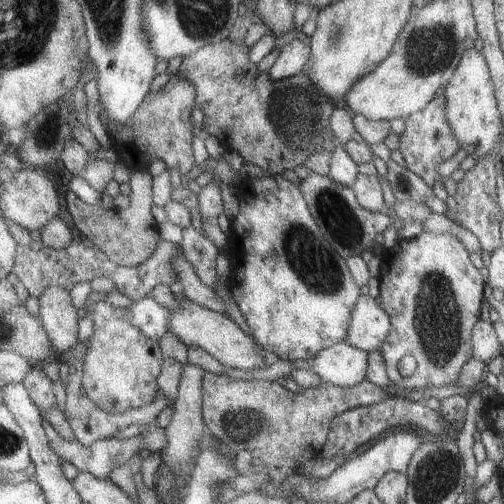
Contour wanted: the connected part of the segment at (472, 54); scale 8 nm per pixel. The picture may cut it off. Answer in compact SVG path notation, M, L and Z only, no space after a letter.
M469 48L446 86L445 114L449 116L449 124L453 126L453 132L457 134L461 147L465 148L466 156L471 156L476 161L481 156L487 155L502 140L503 126L499 118L500 110L495 106L495 99L491 74L483 54L475 48Z

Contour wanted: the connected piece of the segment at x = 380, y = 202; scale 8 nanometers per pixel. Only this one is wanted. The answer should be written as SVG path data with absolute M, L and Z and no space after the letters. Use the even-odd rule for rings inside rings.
M373 161L360 164L357 169L359 176L352 189L355 191L359 204L370 211L385 213L387 210L385 198L383 198L383 190L377 179L378 172Z

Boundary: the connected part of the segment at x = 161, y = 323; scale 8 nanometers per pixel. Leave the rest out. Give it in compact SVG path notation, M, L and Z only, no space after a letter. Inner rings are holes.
M147 295L144 299L133 301L129 306L131 312L131 324L137 326L145 336L151 340L161 342L163 336L168 333L169 320L173 316L173 310L157 302L152 295Z

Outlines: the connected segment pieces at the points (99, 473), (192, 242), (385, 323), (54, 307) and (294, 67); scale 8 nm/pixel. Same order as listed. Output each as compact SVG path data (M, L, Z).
M43 420L49 444L55 450L62 462L72 462L80 471L91 473L100 478L109 477L109 472L115 466L126 464L128 460L139 452L144 451L142 431L147 430L147 425L141 426L139 434L130 439L119 438L97 440L91 448L87 448L76 440L65 440L49 420Z
M193 226L183 227L180 246L201 282L213 287L217 279L220 248L217 248L209 238L203 236L199 230L195 230Z
M361 295L353 309L352 323L345 342L369 353L380 350L391 331L392 320L379 299Z
M53 286L39 298L39 313L59 358L79 342L79 319L82 311L72 302L70 291Z
M294 39L283 48L268 73L274 81L291 78L302 72L309 58L312 48L308 40Z

